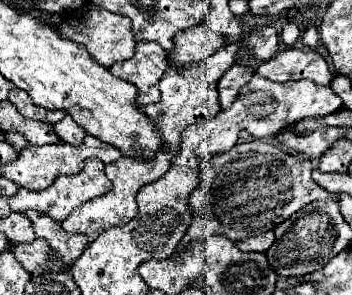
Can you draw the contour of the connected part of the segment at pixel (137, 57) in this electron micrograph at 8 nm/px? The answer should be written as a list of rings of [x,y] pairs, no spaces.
[[[140,41],[136,45],[134,57],[122,63],[116,63],[110,67],[110,73],[114,77],[120,77],[124,81],[130,81],[138,87],[138,97],[136,103],[140,107],[148,103],[160,101],[160,91],[158,91],[158,81],[166,73],[170,61],[166,57],[166,51],[148,41]]]

